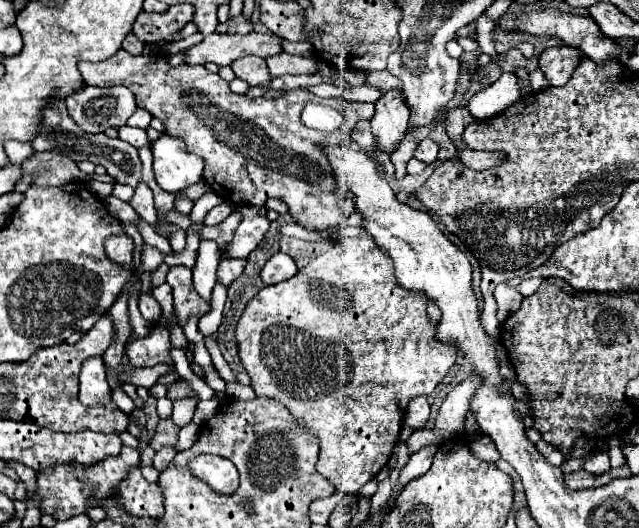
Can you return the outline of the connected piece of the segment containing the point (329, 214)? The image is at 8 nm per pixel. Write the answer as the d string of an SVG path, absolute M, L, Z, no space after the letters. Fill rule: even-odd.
M119 49L107 61L81 61L79 71L87 85L129 87L137 99L137 107L161 119L165 133L183 139L189 153L205 159L203 179L223 201L231 205L264 206L271 197L281 199L287 203L295 223L309 231L339 227L355 211L355 197L335 185L335 173L331 173L323 145L349 147L355 141L363 149L375 147L375 135L367 121L375 113L373 103L355 103L343 97L321 99L303 87L291 89L277 99L251 99L233 93L227 81L215 73L207 73L203 65L181 63L179 67L171 67L163 55L131 55L125 49ZM307 103L335 107L345 117L345 123L333 133L305 127L299 115Z

